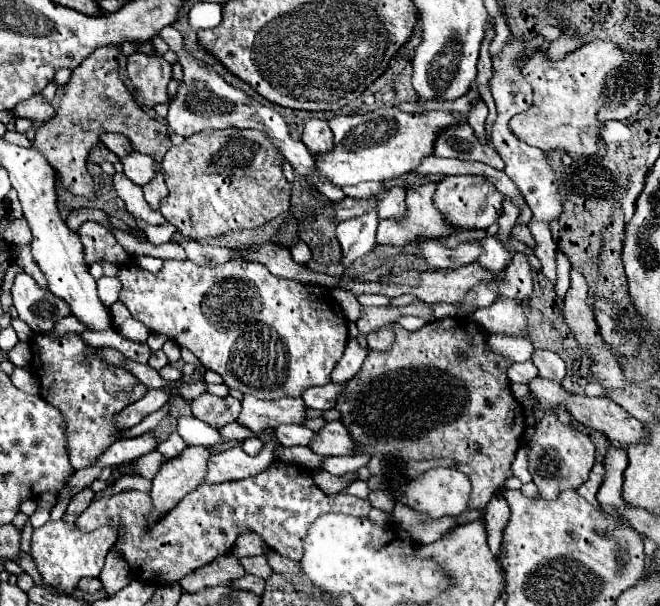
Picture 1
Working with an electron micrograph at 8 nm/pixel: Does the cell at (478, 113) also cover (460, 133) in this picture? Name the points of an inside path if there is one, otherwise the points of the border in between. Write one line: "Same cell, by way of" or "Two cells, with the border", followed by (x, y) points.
Two cells, with the border (464, 119), (469, 123), (469, 126), (471, 126), (472, 131), (475, 133), (475, 138), (481, 144), (487, 145)

